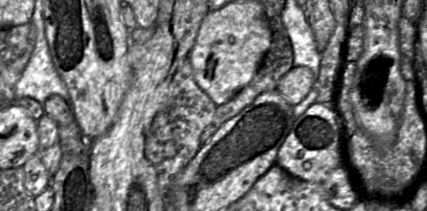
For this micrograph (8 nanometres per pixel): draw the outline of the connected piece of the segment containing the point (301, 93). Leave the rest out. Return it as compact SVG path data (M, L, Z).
M297 66L282 76L277 90L291 106L294 106L300 103L314 86L315 78L311 69Z

